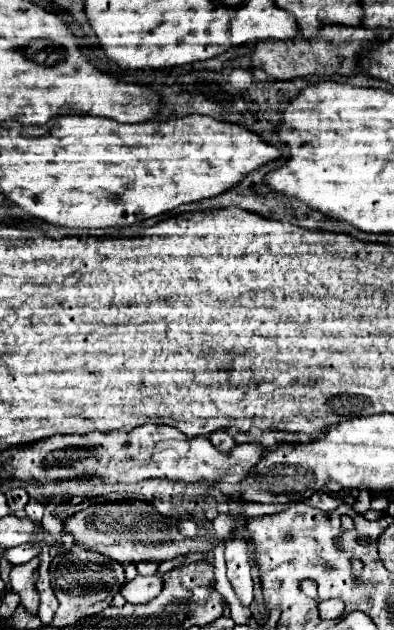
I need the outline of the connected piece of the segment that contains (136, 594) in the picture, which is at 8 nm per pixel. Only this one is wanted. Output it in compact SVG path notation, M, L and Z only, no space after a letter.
M158 574L154 576L136 576L122 588L122 596L130 604L144 604L152 598L156 598L162 592L162 578Z

